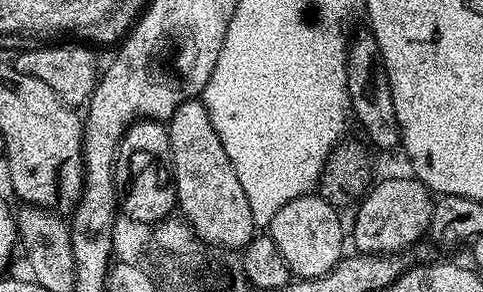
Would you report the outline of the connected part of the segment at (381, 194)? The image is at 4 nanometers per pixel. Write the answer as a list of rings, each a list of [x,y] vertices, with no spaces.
[[[415,176],[408,177],[388,177],[385,181],[377,180],[375,184],[369,188],[359,202],[358,208],[355,210],[356,218],[353,219],[352,225],[350,221],[350,241],[357,253],[391,253],[399,254],[400,249],[406,249],[414,244],[420,236],[427,234],[432,227],[432,206],[434,204],[433,194]]]

